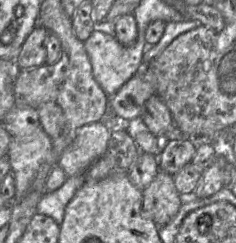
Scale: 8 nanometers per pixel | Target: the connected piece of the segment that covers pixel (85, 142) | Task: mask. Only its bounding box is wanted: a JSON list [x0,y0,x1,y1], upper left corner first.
[58,121,110,176]

